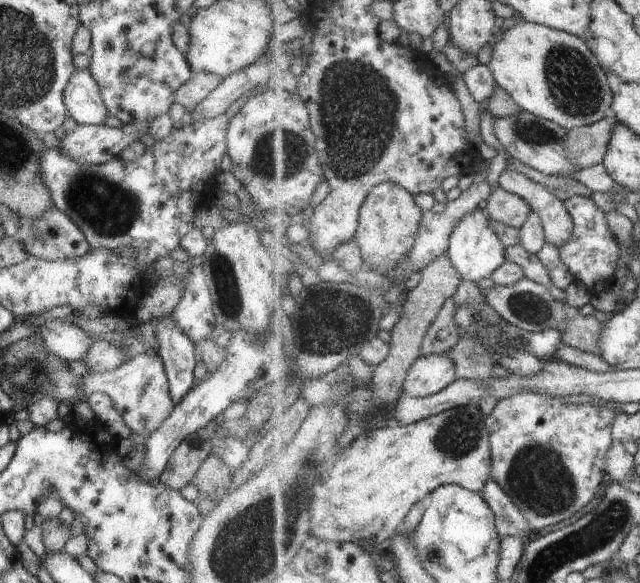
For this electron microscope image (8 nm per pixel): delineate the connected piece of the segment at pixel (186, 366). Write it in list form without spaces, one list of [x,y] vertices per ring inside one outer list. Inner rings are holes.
[[[170,315],[155,317],[151,324],[152,329],[154,329],[154,335],[158,340],[156,352],[162,358],[166,379],[168,380],[170,402],[172,402],[172,406],[176,406],[195,385],[195,382],[193,382],[193,368],[198,364],[196,363],[196,358],[194,358],[195,348],[188,336],[174,323]]]

